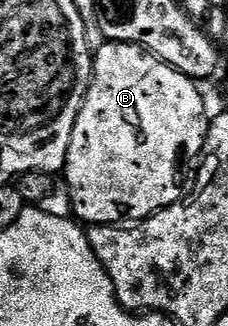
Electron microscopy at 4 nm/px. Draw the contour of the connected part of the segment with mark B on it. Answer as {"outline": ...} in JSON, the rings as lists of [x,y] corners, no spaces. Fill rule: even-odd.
{"outline":[[[111,41],[96,50],[93,82],[79,111],[79,119],[75,119],[63,170],[65,185],[73,200],[72,216],[78,222],[89,227],[124,226],[143,221],[181,200],[186,188],[181,172],[188,161],[196,162],[202,156],[211,120],[210,114],[205,114],[205,97],[197,85],[194,78],[180,73],[141,45]]]}

